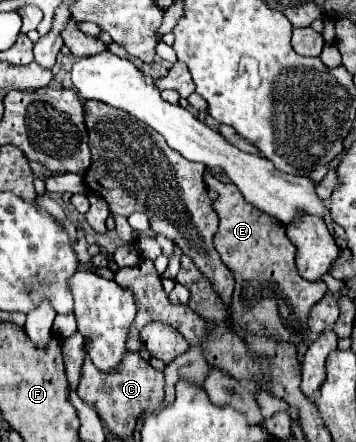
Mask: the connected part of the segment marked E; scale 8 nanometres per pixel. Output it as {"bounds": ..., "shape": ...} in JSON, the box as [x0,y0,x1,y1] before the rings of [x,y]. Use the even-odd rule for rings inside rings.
{"bounds":[203,169,326,345],"shape":[[[205,169],[203,179],[210,189],[220,193],[214,201],[214,211],[220,217],[214,247],[236,279],[226,317],[228,327],[240,337],[264,335],[292,345],[308,341],[308,313],[326,295],[326,283],[308,283],[298,275],[294,263],[296,247],[286,237],[286,227],[278,219],[262,215],[262,211],[244,201],[234,183],[216,181],[209,169]]]}

